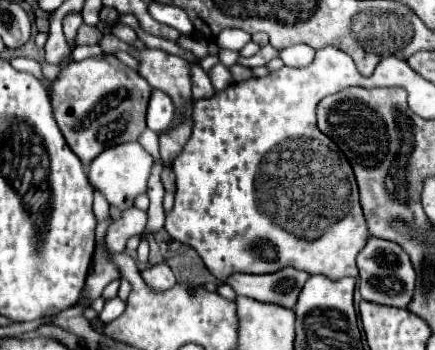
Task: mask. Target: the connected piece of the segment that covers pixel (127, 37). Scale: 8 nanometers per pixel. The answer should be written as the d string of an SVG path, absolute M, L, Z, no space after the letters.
M119 22L115 23L114 28L112 28L112 33L119 39L130 44L137 39L137 34L133 29Z

